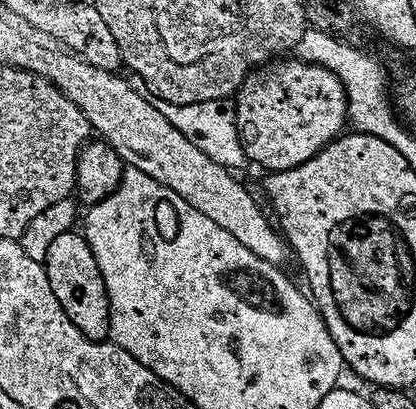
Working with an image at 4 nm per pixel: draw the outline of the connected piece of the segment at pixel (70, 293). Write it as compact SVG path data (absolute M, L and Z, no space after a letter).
M74 232L59 234L47 253L45 265L49 284L53 284L53 292L57 300L61 300L61 308L65 308L69 320L73 320L76 328L89 340L106 343L112 337L111 297L107 295L107 285L97 264L97 256L86 237Z

